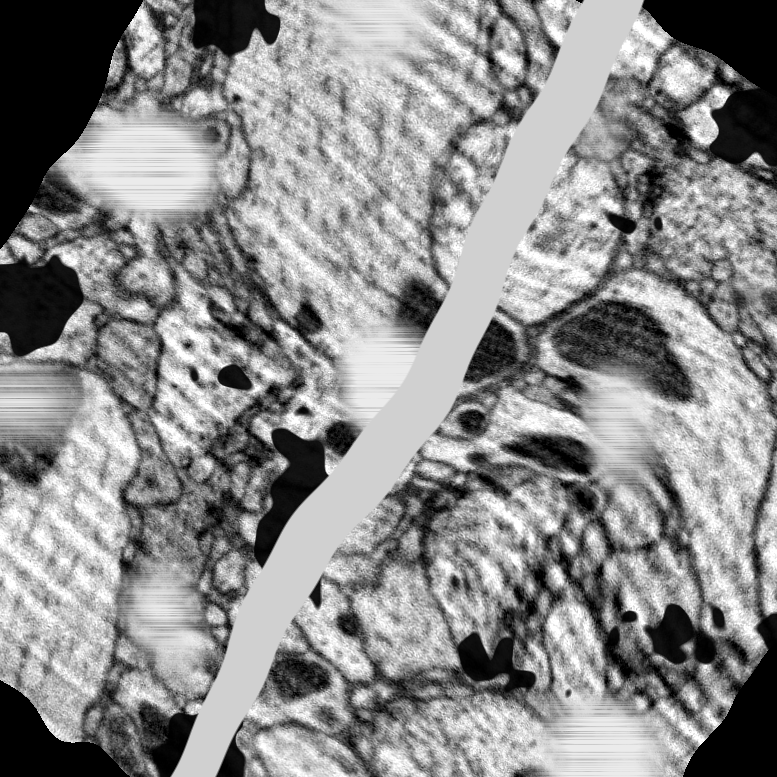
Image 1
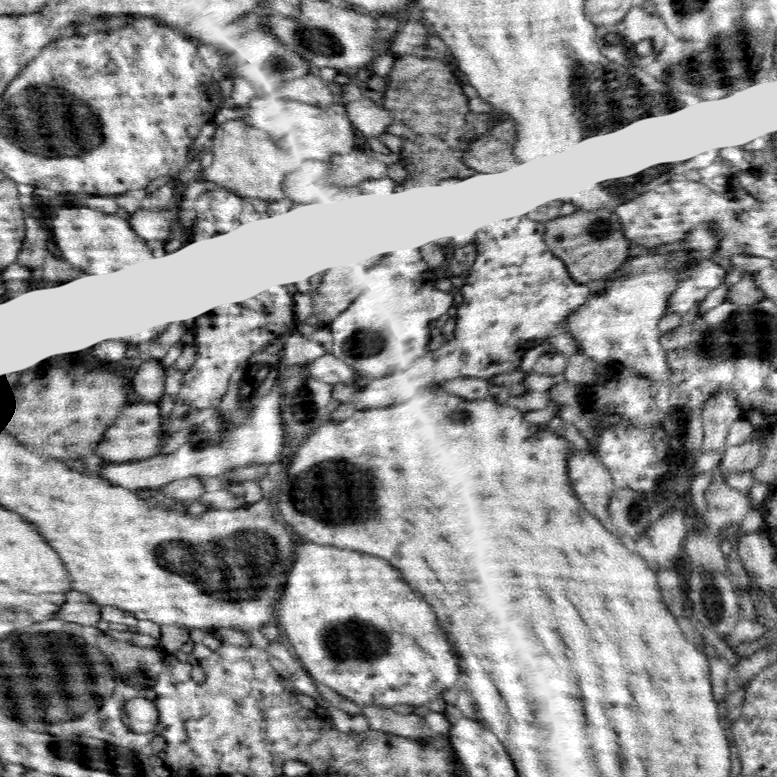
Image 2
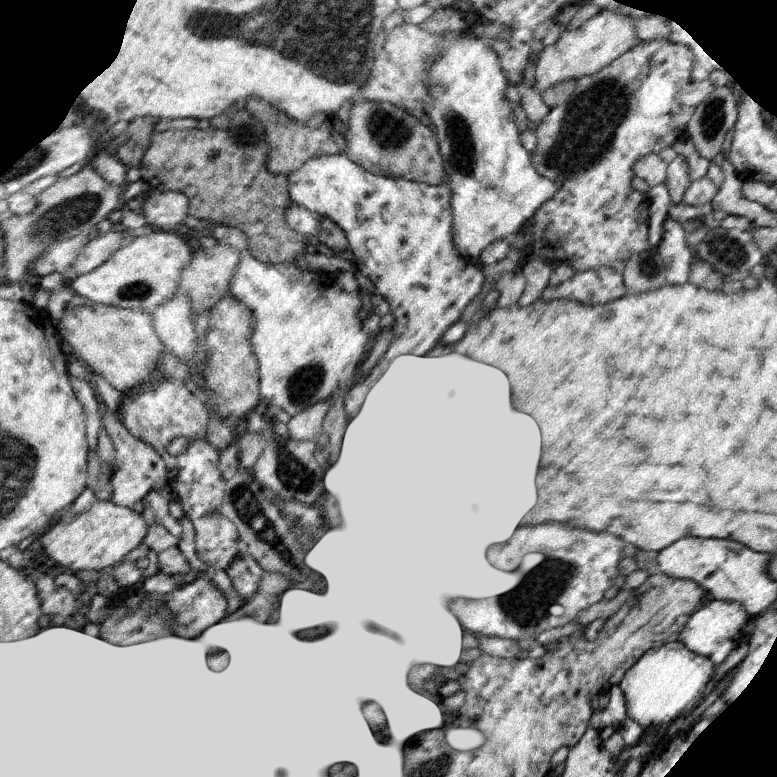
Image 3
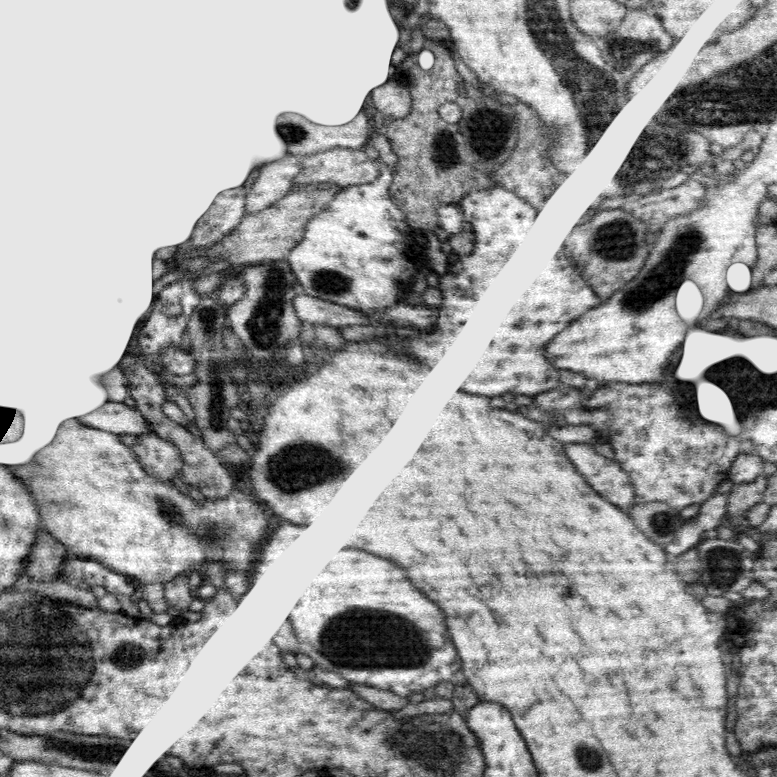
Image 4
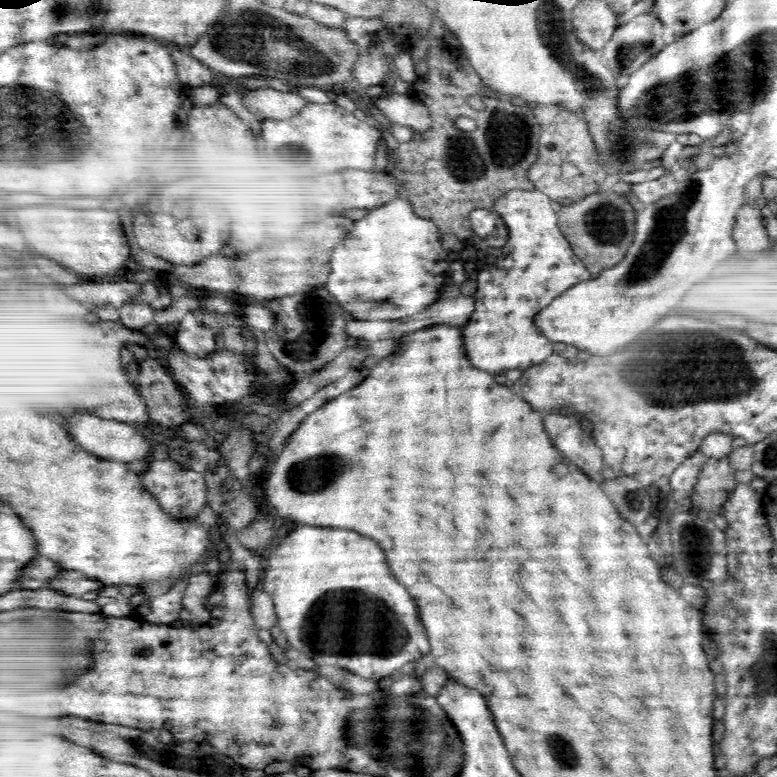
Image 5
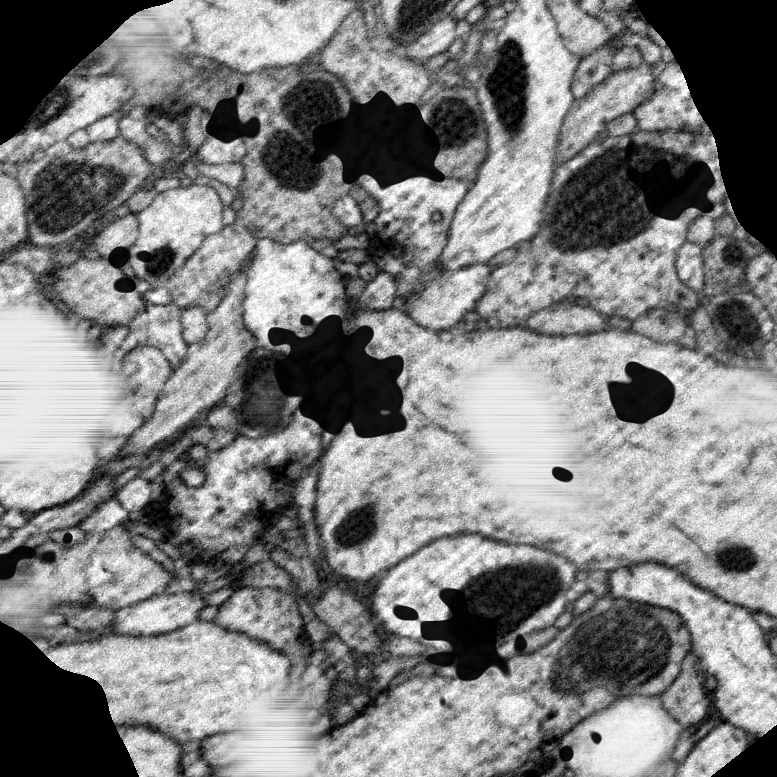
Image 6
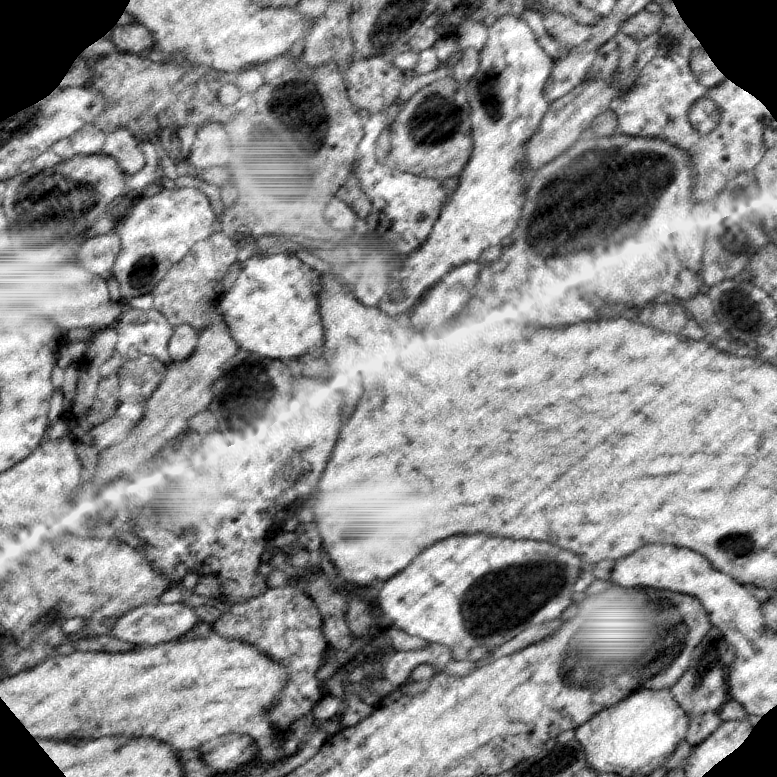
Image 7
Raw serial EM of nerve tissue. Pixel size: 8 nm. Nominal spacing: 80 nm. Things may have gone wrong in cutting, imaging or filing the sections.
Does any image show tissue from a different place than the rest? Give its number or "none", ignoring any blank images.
none

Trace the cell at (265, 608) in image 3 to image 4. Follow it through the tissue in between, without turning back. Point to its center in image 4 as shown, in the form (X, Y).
(115, 417)

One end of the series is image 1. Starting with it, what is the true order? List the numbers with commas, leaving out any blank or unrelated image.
1, 2, 3, 4, 5, 6, 7

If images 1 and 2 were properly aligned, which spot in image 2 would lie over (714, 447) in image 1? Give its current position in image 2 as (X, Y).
(121, 536)

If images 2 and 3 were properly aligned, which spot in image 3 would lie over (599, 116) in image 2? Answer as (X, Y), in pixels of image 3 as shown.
(309, 45)

